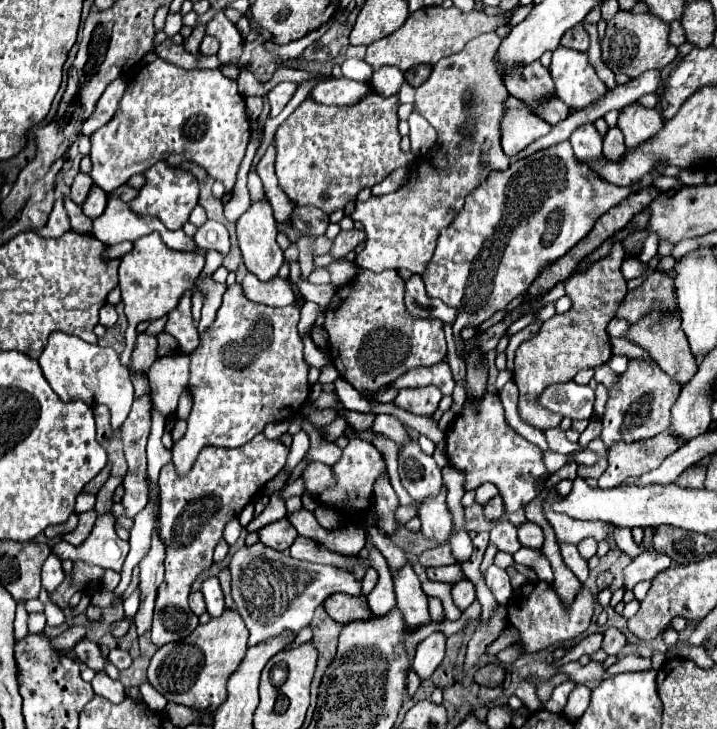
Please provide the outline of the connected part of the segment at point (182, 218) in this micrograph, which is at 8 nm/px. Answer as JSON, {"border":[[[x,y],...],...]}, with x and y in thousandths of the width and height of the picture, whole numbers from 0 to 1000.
{"border":[[[225,219],[202,233],[202,255],[194,261],[191,272],[180,277],[180,285],[194,296],[222,299],[236,316],[250,316],[264,302],[264,294],[275,283],[275,274],[278,274],[275,244],[264,233],[236,228],[233,222]]]}

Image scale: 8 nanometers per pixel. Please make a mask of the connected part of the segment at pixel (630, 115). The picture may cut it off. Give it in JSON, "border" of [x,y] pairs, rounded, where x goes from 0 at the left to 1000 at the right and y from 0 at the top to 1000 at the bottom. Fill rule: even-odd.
{"border":[[[880,143],[869,148],[861,173],[872,184],[874,206],[886,206],[902,198],[902,192],[908,192],[908,187],[914,187],[922,178],[925,162],[916,151],[905,151],[891,143]]]}

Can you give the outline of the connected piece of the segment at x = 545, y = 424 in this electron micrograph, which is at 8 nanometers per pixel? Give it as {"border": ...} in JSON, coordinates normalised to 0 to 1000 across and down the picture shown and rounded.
{"border":[[[858,335],[852,348],[835,359],[830,359],[821,370],[816,373],[808,373],[808,376],[799,376],[788,384],[788,403],[796,409],[799,420],[788,428],[788,431],[774,431],[771,436],[766,436],[763,442],[757,442],[755,447],[755,455],[729,469],[721,483],[718,483],[718,510],[715,510],[715,521],[724,532],[724,573],[752,590],[766,590],[766,587],[774,587],[780,584],[782,579],[782,568],[771,568],[760,560],[755,560],[749,554],[749,543],[766,529],[766,527],[777,527],[777,524],[791,524],[791,521],[799,521],[799,516],[808,510],[808,508],[819,508],[819,505],[833,505],[838,499],[844,499],[849,491],[852,491],[852,469],[849,469],[849,461],[847,461],[847,444],[852,442],[852,436],[858,433],[858,425],[863,420],[863,414],[869,412],[869,406],[874,403],[874,390],[872,390],[872,381],[866,376],[866,362],[872,357],[872,340],[866,335]]]}

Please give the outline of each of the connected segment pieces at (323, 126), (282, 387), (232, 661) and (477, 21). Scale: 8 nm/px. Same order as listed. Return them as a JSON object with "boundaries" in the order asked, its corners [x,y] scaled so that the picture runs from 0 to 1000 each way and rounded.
{"boundaries":[[[[515,118],[512,129],[487,145],[456,145],[425,137],[386,176],[386,244],[414,283],[442,283],[453,294],[478,288],[506,258],[520,258],[548,233],[570,228],[579,214],[556,203],[556,132],[534,132]]],[[[331,387],[325,390],[322,395],[317,395],[317,401],[311,403],[311,417],[308,422],[303,425],[303,433],[300,433],[300,442],[280,458],[280,472],[275,480],[269,480],[264,486],[266,491],[266,519],[264,519],[264,538],[269,543],[269,562],[266,562],[266,571],[261,573],[261,593],[258,598],[241,609],[241,636],[244,636],[244,645],[250,653],[258,653],[266,647],[269,636],[272,636],[272,628],[275,623],[286,615],[286,612],[314,612],[314,606],[325,606],[325,612],[339,612],[342,606],[347,606],[353,598],[358,598],[361,593],[367,593],[367,587],[375,582],[375,579],[392,579],[392,576],[406,576],[411,573],[423,554],[428,551],[431,546],[431,524],[428,524],[428,513],[431,513],[431,502],[423,491],[423,469],[420,469],[420,461],[414,455],[414,444],[417,444],[417,422],[411,420],[400,420],[400,422],[381,422],[381,420],[367,420],[367,417],[356,417],[356,414],[347,414],[347,409],[342,406],[342,398],[339,392]]],[[[317,834],[305,848],[278,856],[261,875],[230,883],[208,911],[208,936],[236,960],[278,974],[303,974],[317,957],[317,933],[331,919],[344,894],[347,864],[328,834]]],[[[593,8],[582,16],[576,16],[568,30],[548,44],[545,49],[537,49],[520,60],[512,63],[512,77],[509,85],[515,85],[520,91],[520,96],[545,88],[554,91],[556,96],[570,96],[579,88],[607,88],[621,77],[629,77],[640,69],[649,66],[649,60],[660,52],[665,52],[674,44],[690,44],[696,36],[710,33],[713,19],[710,22],[676,22],[674,16],[643,16],[640,11],[615,11],[615,8]]]]}

